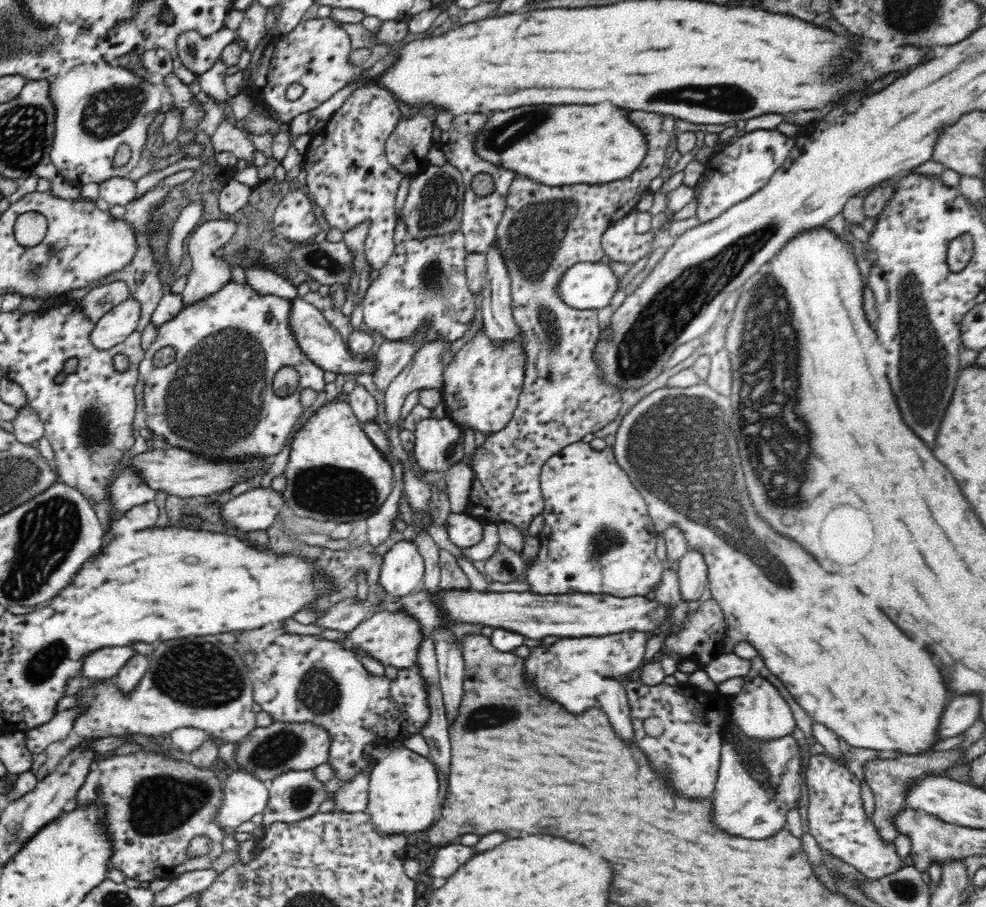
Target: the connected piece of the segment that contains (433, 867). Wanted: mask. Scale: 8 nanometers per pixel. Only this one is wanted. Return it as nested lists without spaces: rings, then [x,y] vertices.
[[[461,843],[445,845],[432,856],[428,856],[432,862],[427,865],[427,875],[438,884],[452,876],[457,868],[460,868],[464,862],[474,855],[472,847],[463,846]]]

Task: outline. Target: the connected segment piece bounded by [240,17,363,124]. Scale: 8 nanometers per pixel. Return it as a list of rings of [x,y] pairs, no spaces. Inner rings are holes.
[[[330,17],[300,22],[291,32],[274,36],[257,62],[240,69],[250,80],[240,85],[240,91],[249,95],[255,106],[272,109],[276,122],[290,124],[295,116],[315,110],[362,72],[361,66],[350,63],[351,50],[348,34]],[[291,84],[304,86],[304,94],[298,100],[287,98]]]

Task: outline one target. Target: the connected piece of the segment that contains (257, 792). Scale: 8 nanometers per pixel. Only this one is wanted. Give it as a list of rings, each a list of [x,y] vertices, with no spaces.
[[[236,771],[232,773],[222,788],[224,796],[214,814],[214,823],[230,831],[254,814],[262,813],[268,802],[268,784],[250,773]]]

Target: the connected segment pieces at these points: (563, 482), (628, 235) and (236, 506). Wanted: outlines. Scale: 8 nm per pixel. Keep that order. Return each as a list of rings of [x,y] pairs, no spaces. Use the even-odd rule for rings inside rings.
[[[581,441],[566,446],[566,448],[560,450],[559,454],[548,458],[548,461],[544,462],[539,478],[541,493],[545,503],[542,512],[544,516],[544,526],[537,535],[540,541],[539,553],[531,562],[529,566],[530,570],[528,570],[528,574],[526,574],[526,582],[530,585],[533,593],[558,595],[568,592],[578,592],[582,594],[606,594],[618,598],[628,598],[633,596],[644,597],[660,586],[662,576],[664,576],[664,563],[656,556],[656,529],[654,529],[652,520],[647,515],[647,505],[644,498],[636,491],[631,479],[628,478],[625,471],[619,466],[619,463],[616,462],[613,448],[606,448],[602,450],[602,452],[596,452],[596,450],[590,448],[588,443]]]
[[[631,217],[616,224],[613,230],[606,230],[601,239],[604,255],[610,261],[621,262],[632,266],[640,258],[646,256],[652,250],[654,236],[651,232],[645,234],[634,234],[630,230]]]
[[[272,488],[250,490],[221,505],[220,522],[242,533],[266,530],[284,508],[282,493]]]

